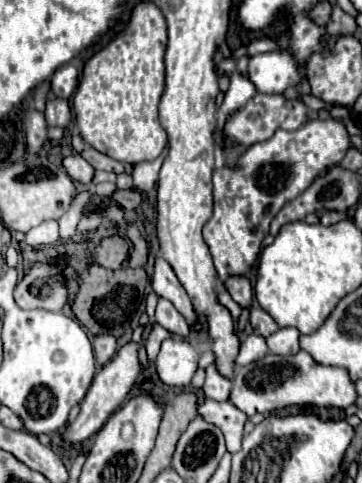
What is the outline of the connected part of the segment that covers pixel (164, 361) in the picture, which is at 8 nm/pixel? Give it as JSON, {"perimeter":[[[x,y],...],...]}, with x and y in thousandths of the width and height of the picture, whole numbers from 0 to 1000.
{"perimeter":[[[453,702],[431,743],[436,781],[470,801],[519,805],[547,764],[547,739],[547,727],[514,702]]]}

